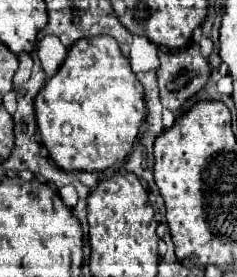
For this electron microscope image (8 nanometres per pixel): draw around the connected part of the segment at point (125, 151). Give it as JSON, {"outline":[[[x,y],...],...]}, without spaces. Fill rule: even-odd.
{"outline":[[[100,35],[80,39],[68,49],[58,73],[36,95],[34,111],[42,143],[60,169],[104,171],[130,155],[146,105],[142,85],[118,43]]]}

